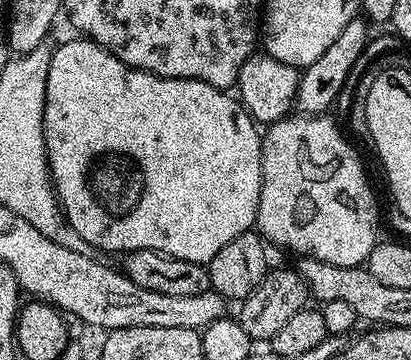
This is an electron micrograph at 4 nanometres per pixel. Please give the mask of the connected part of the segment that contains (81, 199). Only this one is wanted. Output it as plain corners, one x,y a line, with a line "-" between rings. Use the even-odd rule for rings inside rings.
76,38
53,47
51,67
47,69
43,109
43,137
45,156
49,159
49,178
53,180
53,190
57,193
61,210
65,212
65,220
71,229
75,229
75,233
79,233
79,237
83,237
83,241
87,241
98,252
158,251
160,255
208,265
215,253
227,245
227,241
235,241
235,237
243,232
254,230
257,222
261,200
262,136
258,124
249,116
248,111
239,109
238,100
234,96
232,99
222,88
212,87
198,79
168,79
152,75
150,71
139,71
119,61
107,48
100,47
92,39

